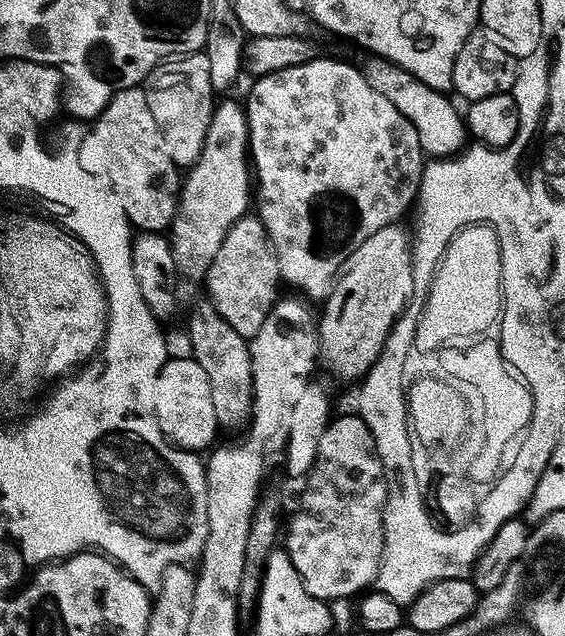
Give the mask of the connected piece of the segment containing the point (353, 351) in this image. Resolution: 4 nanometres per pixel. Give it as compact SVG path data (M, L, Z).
M399 223L388 224L370 234L370 238L365 239L368 264L349 260L334 290L323 301L324 313L320 312L318 316L319 363L325 364L340 380L356 382L368 375L389 343L388 335L396 319L398 324L413 299L418 284L417 277L416 280L412 277L414 252L410 247L409 233L407 236L400 227Z

